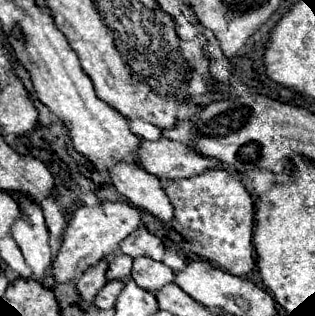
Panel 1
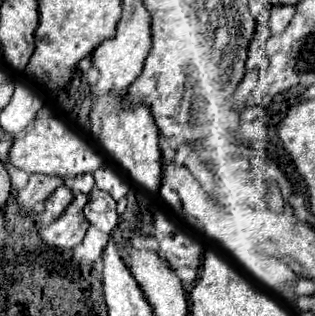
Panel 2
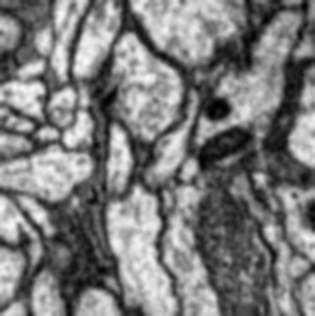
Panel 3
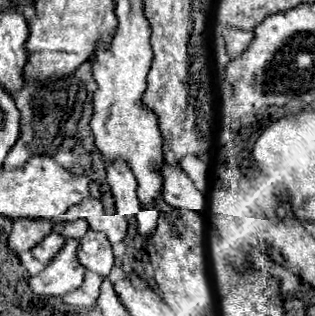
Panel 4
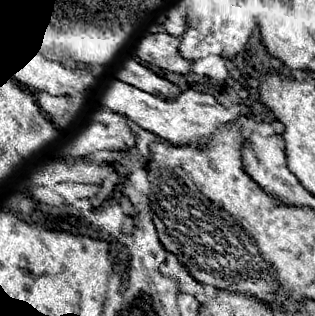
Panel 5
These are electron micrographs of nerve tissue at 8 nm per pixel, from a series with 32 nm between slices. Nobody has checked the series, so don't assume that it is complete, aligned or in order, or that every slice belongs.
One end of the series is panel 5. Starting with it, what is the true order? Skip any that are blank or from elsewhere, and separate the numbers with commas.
5, 2, 4, 3, 1

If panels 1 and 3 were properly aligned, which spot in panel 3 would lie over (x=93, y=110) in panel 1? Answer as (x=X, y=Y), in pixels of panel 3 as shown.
(x=150, y=256)

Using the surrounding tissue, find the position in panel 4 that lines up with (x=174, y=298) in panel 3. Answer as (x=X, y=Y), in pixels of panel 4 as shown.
(x=148, y=35)

